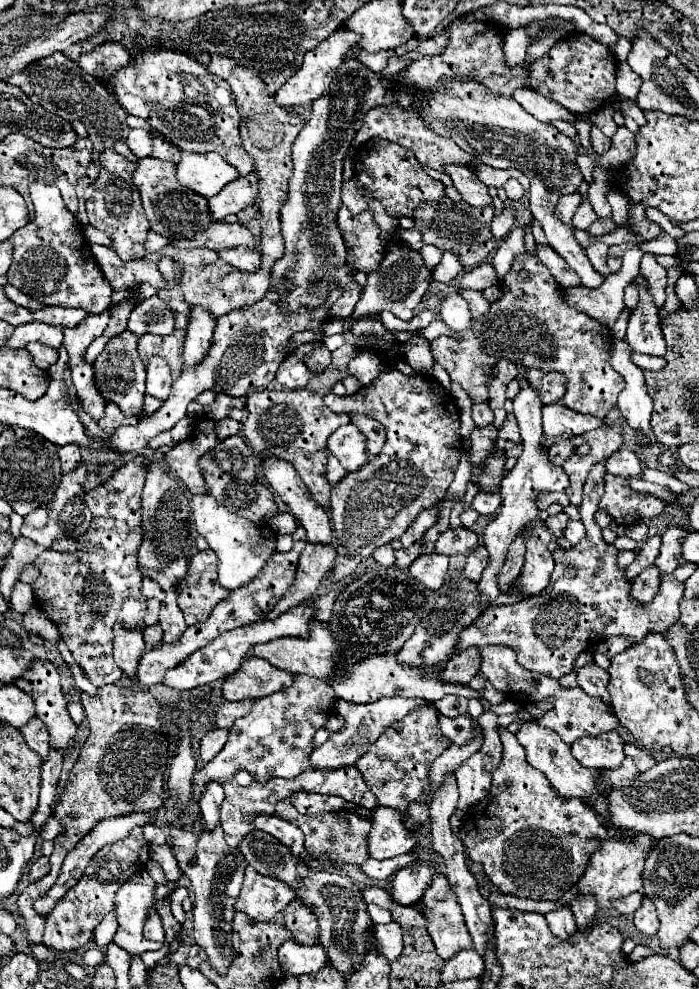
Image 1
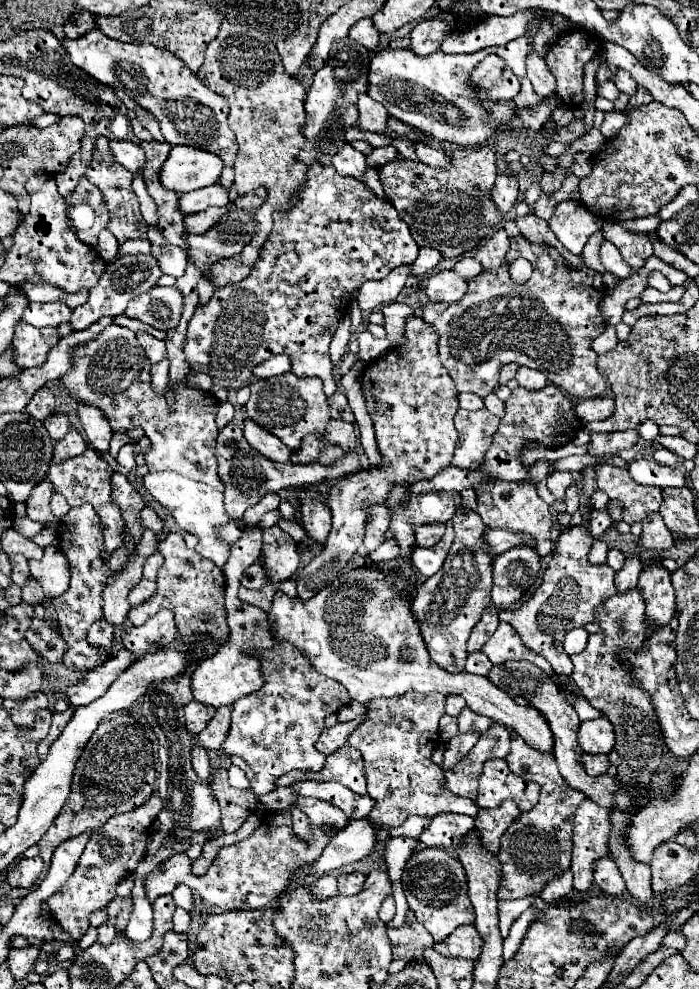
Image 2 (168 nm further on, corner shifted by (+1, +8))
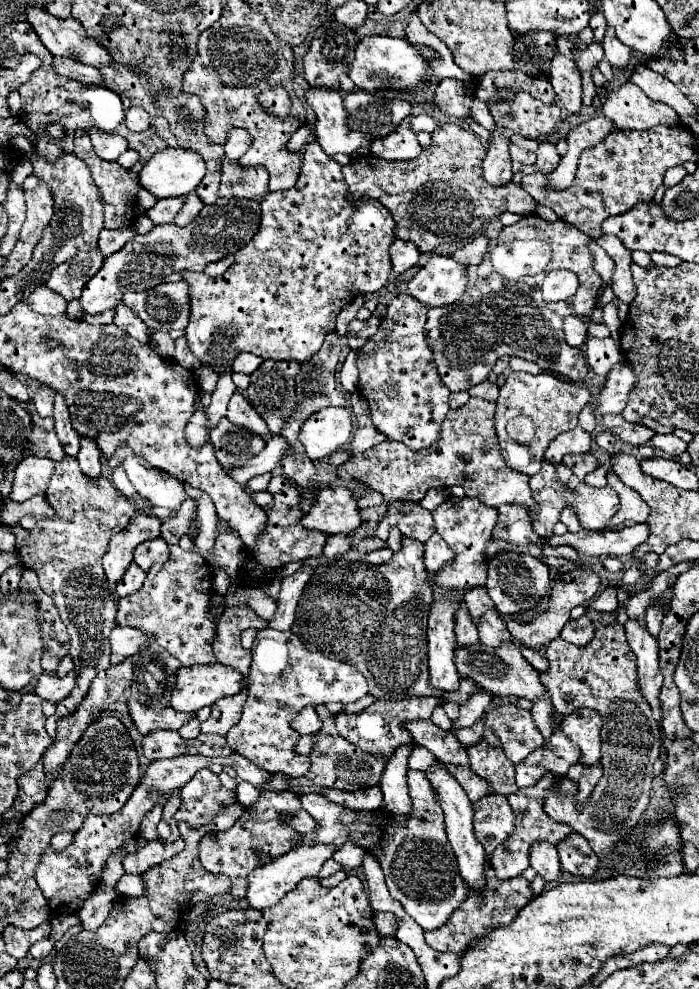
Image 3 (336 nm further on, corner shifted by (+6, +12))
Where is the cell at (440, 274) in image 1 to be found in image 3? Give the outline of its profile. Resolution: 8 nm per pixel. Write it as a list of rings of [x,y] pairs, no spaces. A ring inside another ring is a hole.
[[[396,238],[392,242],[392,246],[390,246],[390,260],[392,260],[392,268],[396,272],[406,272],[408,268],[412,268],[418,262],[418,258],[420,258],[420,252],[408,240]]]

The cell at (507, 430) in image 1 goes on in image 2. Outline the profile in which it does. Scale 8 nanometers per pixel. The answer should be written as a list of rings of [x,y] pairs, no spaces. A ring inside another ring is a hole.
[[[495,394],[485,396],[485,398],[483,398],[483,402],[485,402],[485,408],[487,408],[491,414],[495,414],[497,418],[501,418],[501,416],[505,414],[505,402],[503,402],[503,400],[499,400]]]

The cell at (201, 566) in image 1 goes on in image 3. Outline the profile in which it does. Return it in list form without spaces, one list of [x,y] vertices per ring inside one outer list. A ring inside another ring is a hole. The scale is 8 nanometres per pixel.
[[[178,544],[170,546],[170,560],[166,564],[154,564],[154,568],[150,568],[146,574],[144,586],[136,594],[118,600],[116,624],[138,628],[156,638],[158,644],[162,644],[162,648],[166,648],[170,654],[178,656],[184,666],[214,664],[216,656],[212,652],[212,640],[218,620],[212,622],[208,614],[210,592],[210,564],[200,554],[186,552]]]

